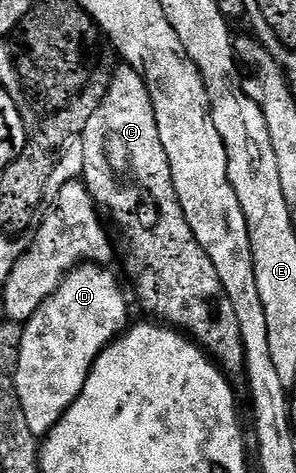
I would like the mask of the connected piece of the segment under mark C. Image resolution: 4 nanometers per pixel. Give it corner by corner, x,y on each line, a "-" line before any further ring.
122,67
118,74
115,72
111,76
108,91
104,95
96,115
92,115
92,119
88,119
88,123
82,132
80,143
84,147
84,167
80,170
80,175
86,188
94,197
95,205
105,210
107,214
110,212
114,216
115,223
122,228
123,235
130,240
130,265
134,268
134,285
138,288
139,303
151,313
147,313
151,318
177,329
197,341
227,374
241,374
246,368
246,352
244,351
244,343
240,333
240,322
236,319
236,307
232,307
232,299
228,299
224,283
220,281
220,275
216,275
216,267
212,267
212,259
208,259
204,247
200,247
196,235
192,235
192,227
188,227
188,219
184,215
176,195
176,187
172,179
172,167
168,163
168,151
164,151
164,143
160,143
160,127
156,127
156,111
150,102
150,92
146,86
145,79
135,69

